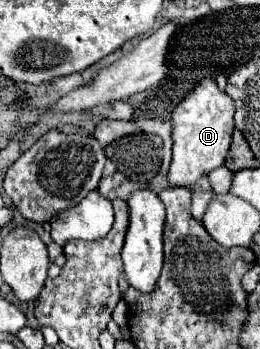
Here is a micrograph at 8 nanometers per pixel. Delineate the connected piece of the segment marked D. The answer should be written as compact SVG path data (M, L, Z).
M205 78L195 90L173 110L173 160L167 172L171 186L193 188L199 178L225 164L233 134L233 100L221 92L215 80Z

